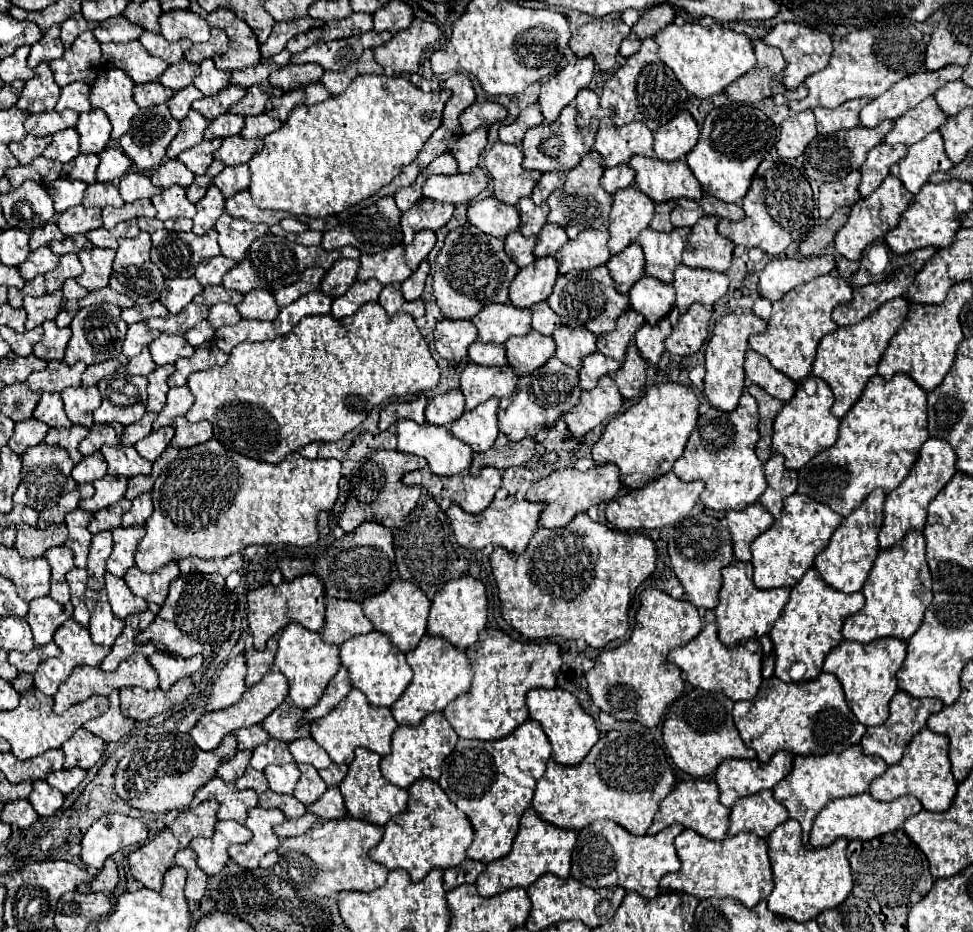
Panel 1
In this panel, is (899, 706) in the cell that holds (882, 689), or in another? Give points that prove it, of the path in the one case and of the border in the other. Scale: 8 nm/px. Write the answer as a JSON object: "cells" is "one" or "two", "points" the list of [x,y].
{"cells":"two","points":[[867,728],[871,726],[882,725],[882,723],[886,722],[886,719],[888,719],[888,717],[890,716],[890,701],[899,690]]}

